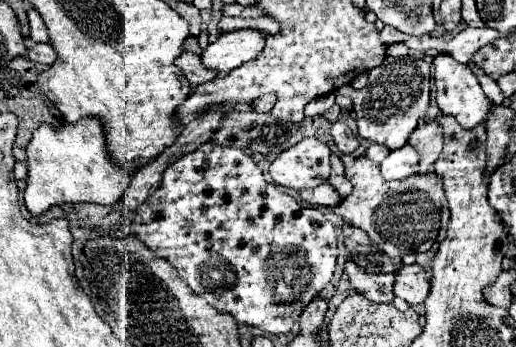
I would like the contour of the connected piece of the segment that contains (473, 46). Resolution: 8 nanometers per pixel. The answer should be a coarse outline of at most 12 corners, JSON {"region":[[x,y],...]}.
{"region":[[466,27],[452,39],[432,37],[428,49],[460,63],[492,43],[496,29]]}

